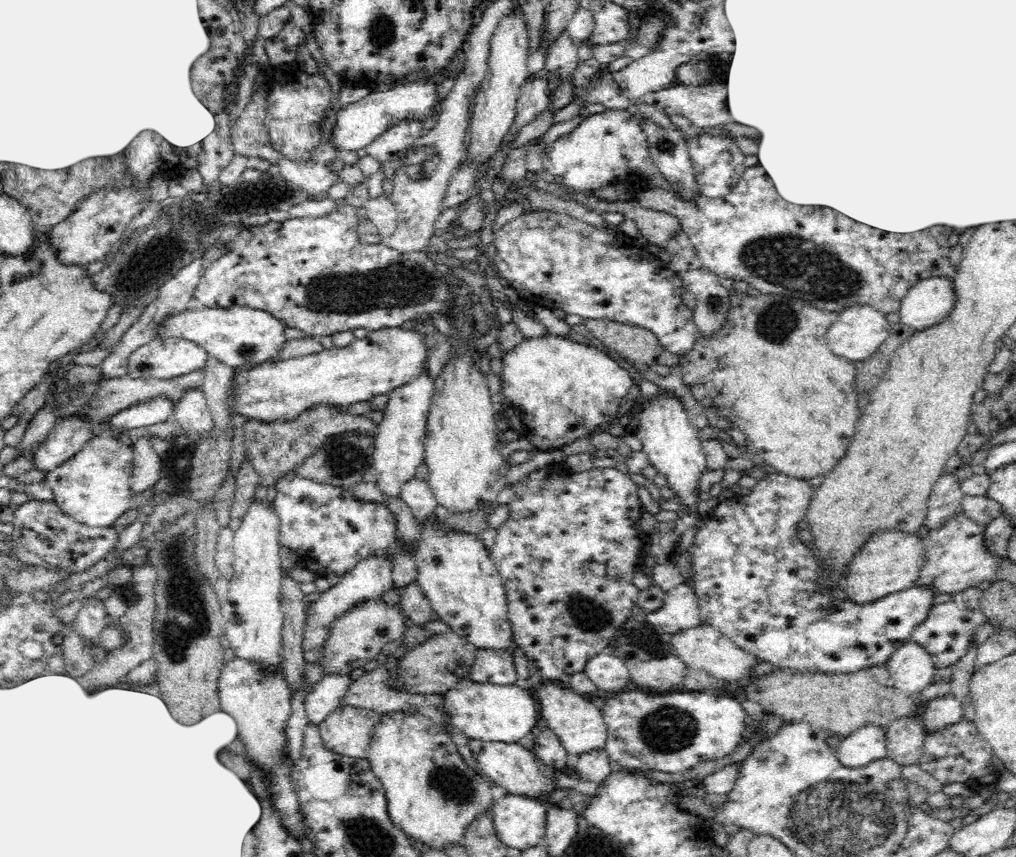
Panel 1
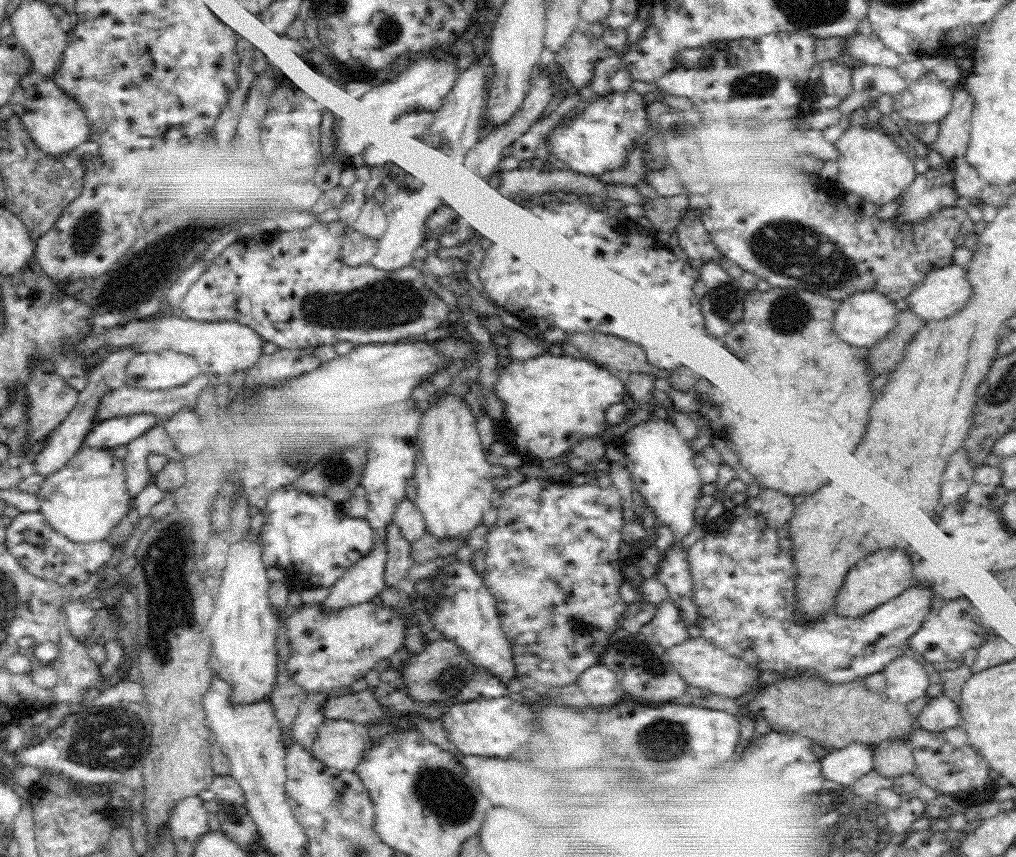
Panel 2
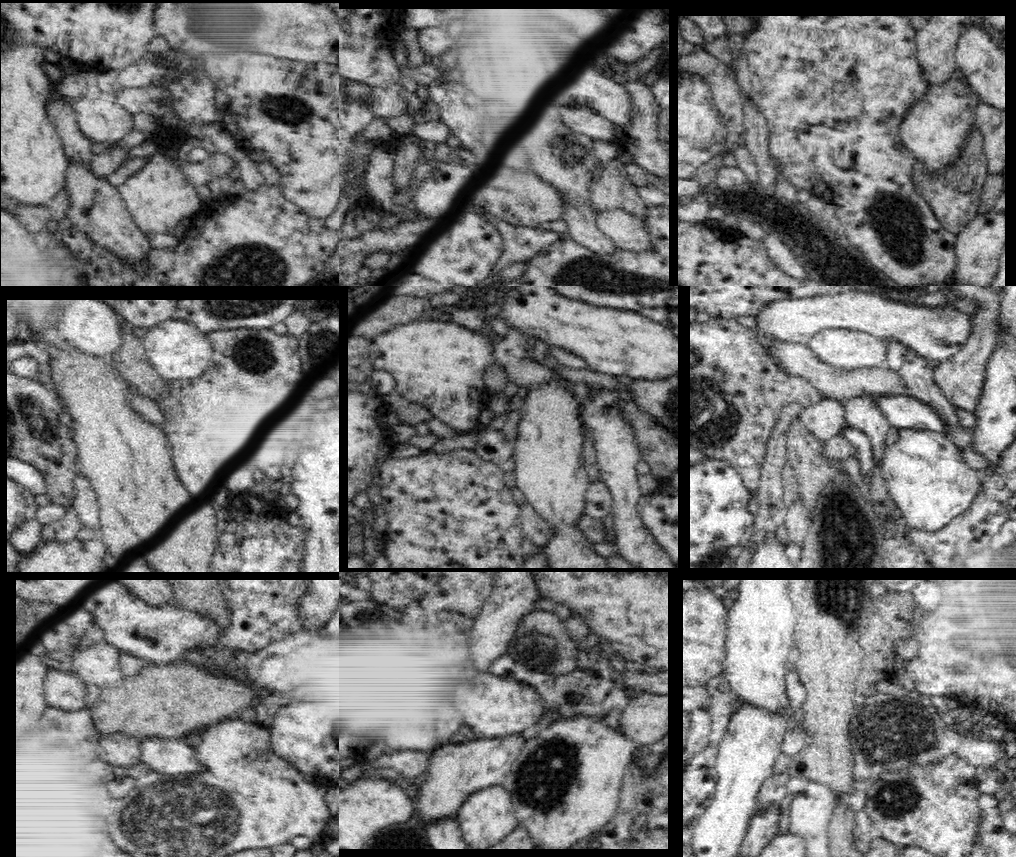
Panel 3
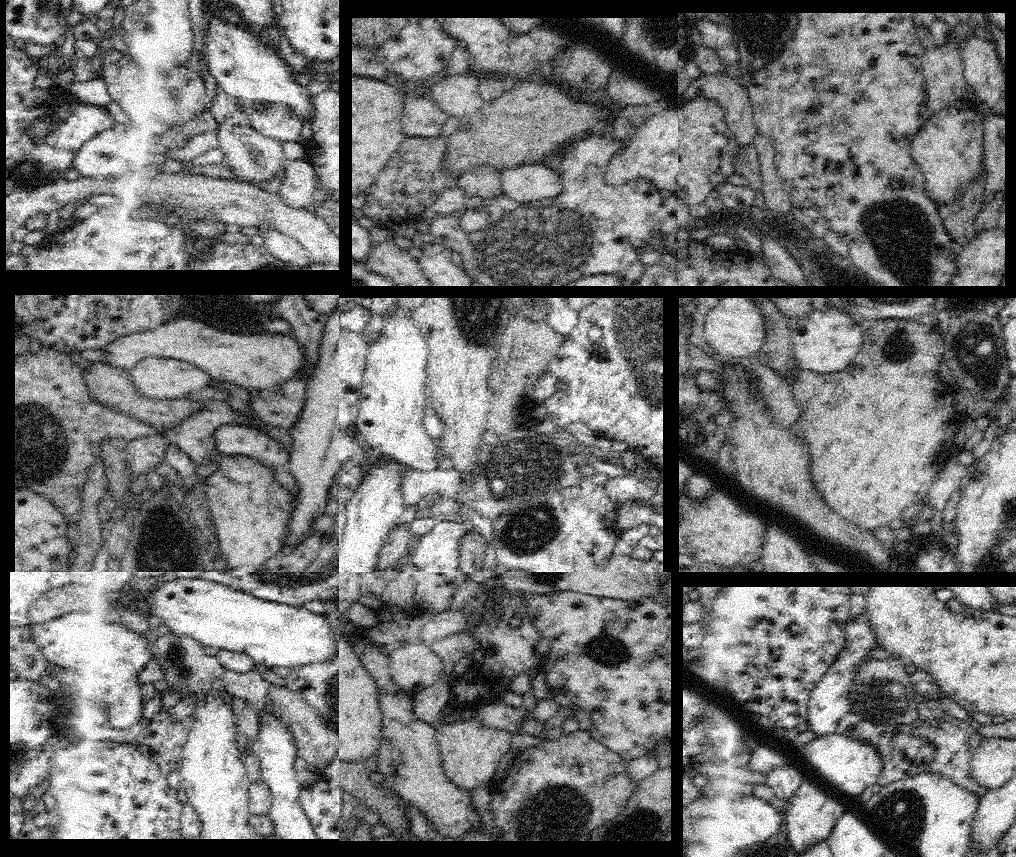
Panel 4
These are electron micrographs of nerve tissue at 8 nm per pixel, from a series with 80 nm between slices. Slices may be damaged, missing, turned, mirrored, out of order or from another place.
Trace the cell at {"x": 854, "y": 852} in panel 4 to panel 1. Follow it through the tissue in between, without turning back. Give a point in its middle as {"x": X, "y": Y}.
{"x": 521, "y": 823}

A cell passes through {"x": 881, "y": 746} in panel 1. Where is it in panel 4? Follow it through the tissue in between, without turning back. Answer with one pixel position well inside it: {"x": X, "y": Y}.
{"x": 532, "y": 184}

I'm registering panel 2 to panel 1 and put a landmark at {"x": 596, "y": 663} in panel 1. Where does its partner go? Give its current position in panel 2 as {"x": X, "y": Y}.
{"x": 587, "y": 674}

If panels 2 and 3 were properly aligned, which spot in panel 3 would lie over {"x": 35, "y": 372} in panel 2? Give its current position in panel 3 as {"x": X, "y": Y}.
{"x": 980, "y": 353}

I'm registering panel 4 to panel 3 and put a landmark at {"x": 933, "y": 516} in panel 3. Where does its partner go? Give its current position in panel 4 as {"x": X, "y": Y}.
{"x": 254, "y": 543}

